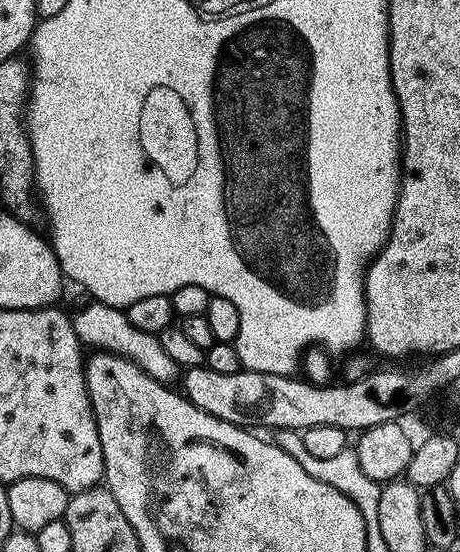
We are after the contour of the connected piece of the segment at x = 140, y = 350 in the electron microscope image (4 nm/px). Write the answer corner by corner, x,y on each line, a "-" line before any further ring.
97,301
88,303
71,318
76,335
84,345
91,346
95,350
107,351
110,354
124,357
132,361
134,365
142,369
153,380
170,385
180,375
180,369
175,361
169,358
168,353
161,348
157,335
141,332
128,321
126,313
118,307
104,305

